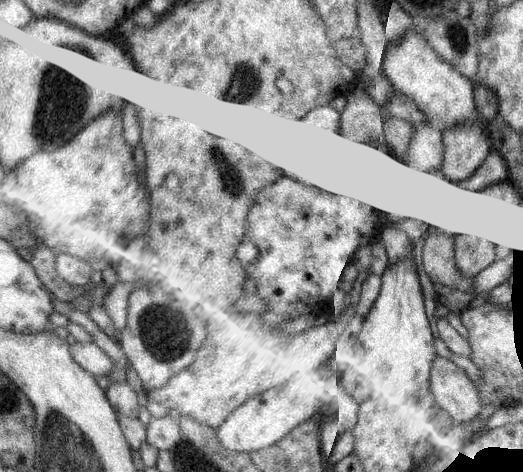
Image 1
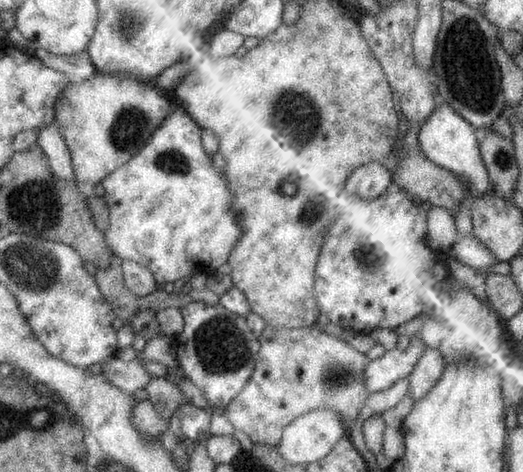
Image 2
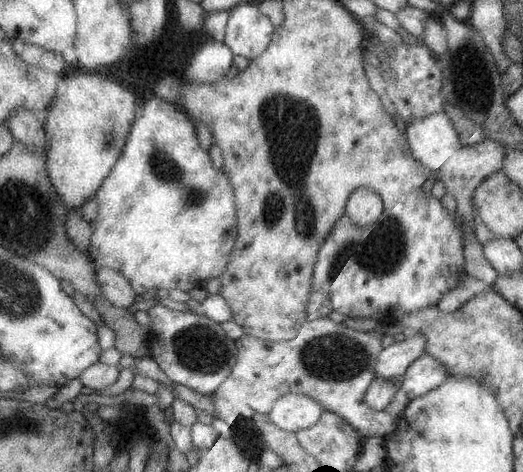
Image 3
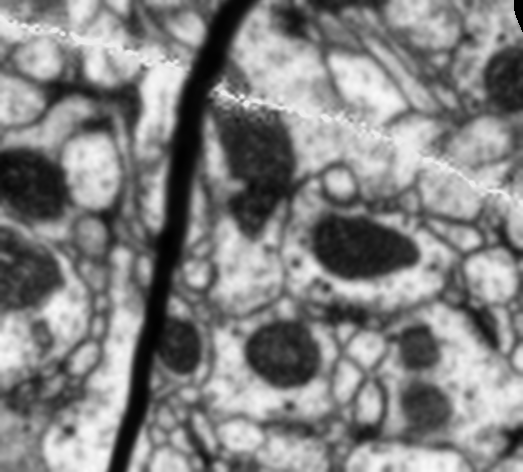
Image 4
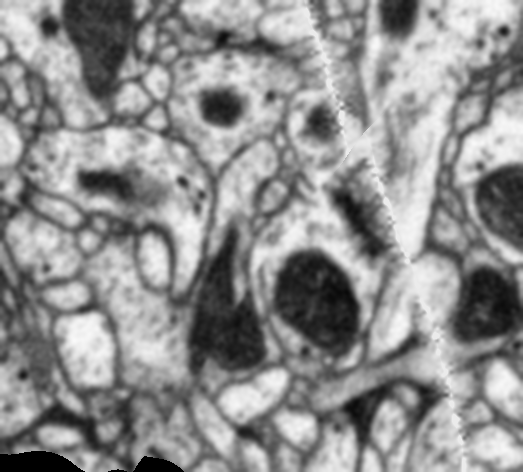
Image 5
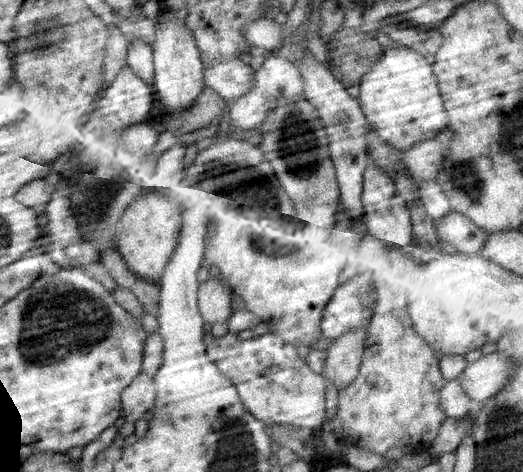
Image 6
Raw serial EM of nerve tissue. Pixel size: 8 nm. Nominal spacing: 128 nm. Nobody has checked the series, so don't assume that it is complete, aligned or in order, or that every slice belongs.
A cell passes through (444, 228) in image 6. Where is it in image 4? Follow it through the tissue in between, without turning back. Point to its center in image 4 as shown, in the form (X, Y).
(466, 238)

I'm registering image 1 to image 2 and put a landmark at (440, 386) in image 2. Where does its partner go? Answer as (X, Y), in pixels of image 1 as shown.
(380, 324)

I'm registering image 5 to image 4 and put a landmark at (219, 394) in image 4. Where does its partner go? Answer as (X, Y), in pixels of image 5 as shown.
(298, 70)

